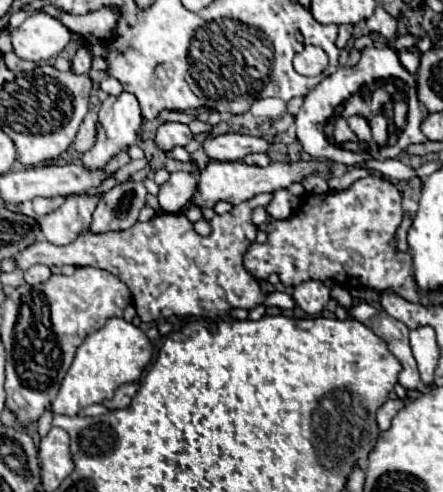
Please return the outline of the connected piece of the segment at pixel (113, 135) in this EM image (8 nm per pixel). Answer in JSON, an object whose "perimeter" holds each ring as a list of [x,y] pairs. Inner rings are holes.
{"perimeter":[[[122,92],[120,96],[108,96],[102,102],[102,108],[98,114],[98,130],[100,132],[98,132],[98,140],[96,140],[94,148],[82,156],[82,166],[86,170],[104,170],[106,164],[118,152],[126,152],[130,146],[138,144],[138,140],[142,136],[142,114],[140,114],[136,96],[128,94],[128,92]]]}

